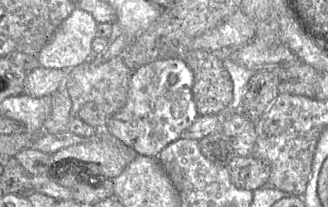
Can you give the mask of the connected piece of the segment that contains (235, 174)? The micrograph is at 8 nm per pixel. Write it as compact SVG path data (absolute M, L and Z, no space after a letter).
M235 156L226 166L232 183L238 188L254 191L268 184L270 166L258 156Z

